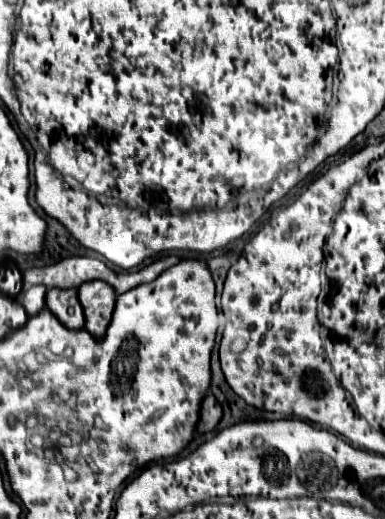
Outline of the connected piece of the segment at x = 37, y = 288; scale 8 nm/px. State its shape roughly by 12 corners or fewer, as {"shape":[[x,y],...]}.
{"shape":[[44,285],[28,287],[18,299],[28,315],[44,307]]}

